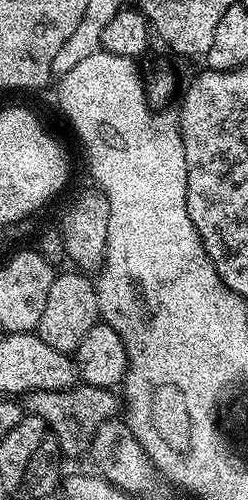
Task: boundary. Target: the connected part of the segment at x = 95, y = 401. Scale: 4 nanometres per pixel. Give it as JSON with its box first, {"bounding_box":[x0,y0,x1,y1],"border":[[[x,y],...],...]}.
{"bounding_box":[21,385,121,456],"border":[[[86,385],[25,392],[21,396],[21,402],[26,414],[41,417],[45,425],[49,425],[49,429],[57,437],[60,452],[64,456],[79,455],[82,451],[84,454],[90,448],[98,427],[105,420],[116,418],[120,414],[118,411],[121,411],[121,399],[114,390]]]}

